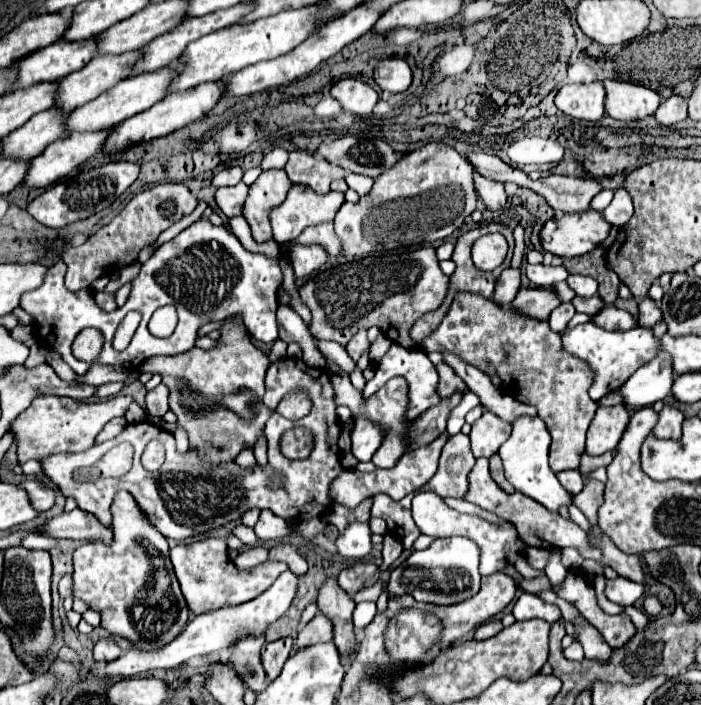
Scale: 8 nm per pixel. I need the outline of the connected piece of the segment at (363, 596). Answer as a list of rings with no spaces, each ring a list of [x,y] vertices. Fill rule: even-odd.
[[[378,581],[378,583],[374,583],[372,587],[358,591],[352,599],[354,599],[354,603],[360,603],[360,601],[376,601],[378,595],[380,595],[380,591],[382,591],[382,583]]]

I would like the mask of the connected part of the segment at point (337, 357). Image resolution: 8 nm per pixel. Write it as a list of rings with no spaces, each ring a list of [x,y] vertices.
[[[316,341],[316,347],[322,351],[322,355],[324,355],[328,361],[338,363],[338,367],[344,369],[346,373],[350,373],[350,371],[354,369],[354,361],[350,359],[348,351],[346,351],[342,345],[338,345],[338,343],[334,343],[334,341]]]

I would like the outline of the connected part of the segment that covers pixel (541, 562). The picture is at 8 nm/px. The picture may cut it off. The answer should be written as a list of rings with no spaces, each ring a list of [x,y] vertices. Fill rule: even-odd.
[[[527,547],[526,559],[529,565],[538,570],[544,570],[547,565],[550,551],[538,547]]]

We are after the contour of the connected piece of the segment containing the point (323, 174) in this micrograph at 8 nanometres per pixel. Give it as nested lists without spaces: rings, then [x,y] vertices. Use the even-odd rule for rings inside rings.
[[[292,151],[286,163],[286,173],[292,183],[302,183],[312,187],[316,193],[326,195],[330,193],[330,183],[346,175],[346,171],[326,159],[318,159],[316,155],[304,151]]]

